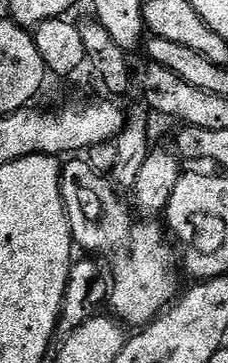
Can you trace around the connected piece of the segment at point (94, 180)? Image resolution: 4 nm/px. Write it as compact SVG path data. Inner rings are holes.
M70 159L67 161L70 162L65 162L62 165L60 191L62 192L62 202L68 215L70 230L74 236L74 244L79 250L87 249L88 252L95 253L95 255L90 254L95 258L103 257L103 259L98 259L101 259L108 266L108 276L110 278L108 305L109 308L114 308L112 310L113 316L127 326L145 327L179 296L179 254L176 252L175 246L172 244L171 238L168 236L161 220L142 219L146 221L134 221L135 210L132 208L131 202L127 198L127 202L122 198L125 196L119 192L109 176L97 173L91 167L89 160Z

